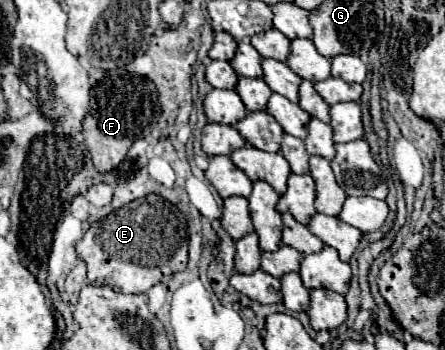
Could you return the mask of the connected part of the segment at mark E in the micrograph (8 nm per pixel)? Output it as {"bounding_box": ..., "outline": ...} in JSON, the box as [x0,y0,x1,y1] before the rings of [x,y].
{"bounding_box":[77,193,189,293],"outline":[[[151,193],[91,225],[85,237],[77,243],[77,255],[85,259],[87,279],[91,283],[109,283],[121,293],[147,293],[155,283],[163,281],[163,275],[171,275],[187,267],[189,235],[171,235],[187,235],[187,219],[173,203]]]}

